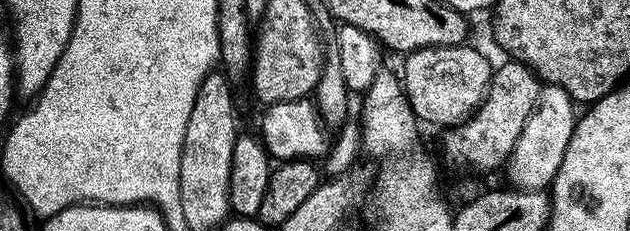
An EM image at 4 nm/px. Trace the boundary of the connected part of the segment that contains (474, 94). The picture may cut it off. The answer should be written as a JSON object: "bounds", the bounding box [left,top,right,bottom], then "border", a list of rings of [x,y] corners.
{"bounds":[403,46,494,129],"border":[[[470,46],[419,48],[403,56],[404,94],[421,124],[433,123],[443,129],[463,124],[483,103],[492,82],[494,63]]]}

